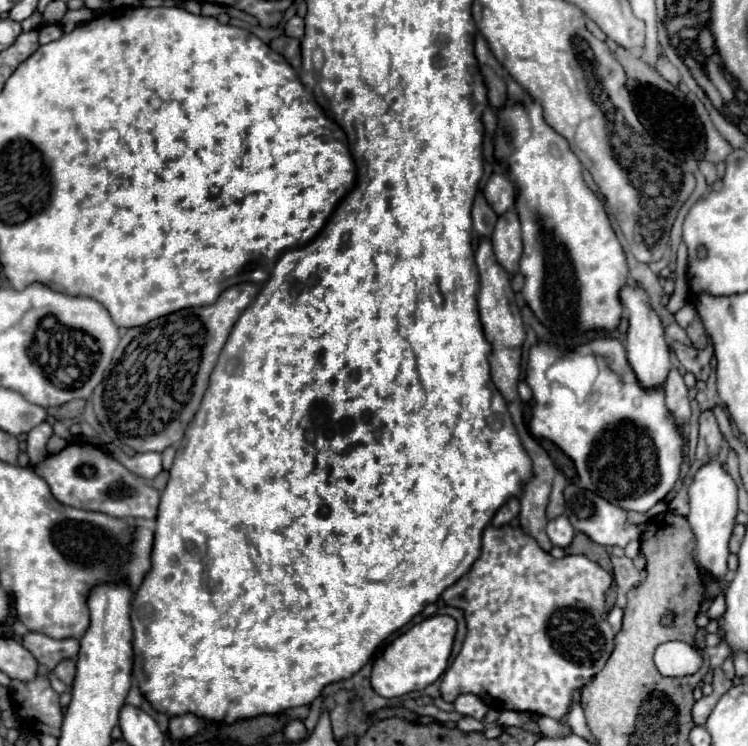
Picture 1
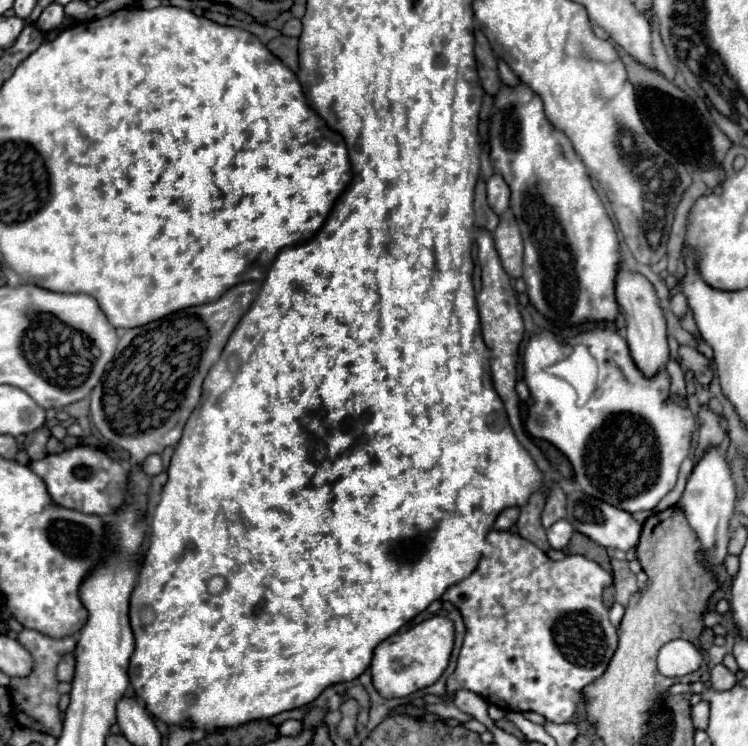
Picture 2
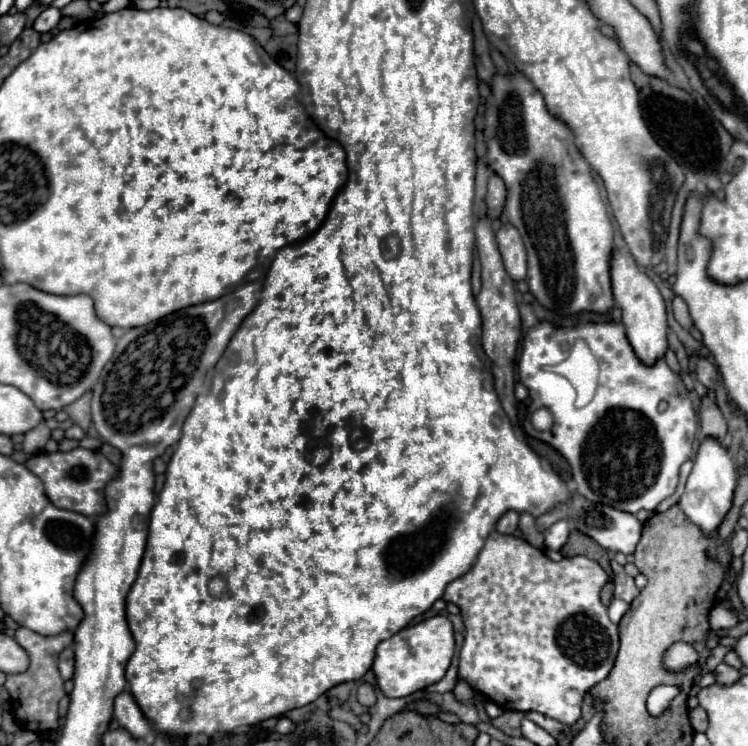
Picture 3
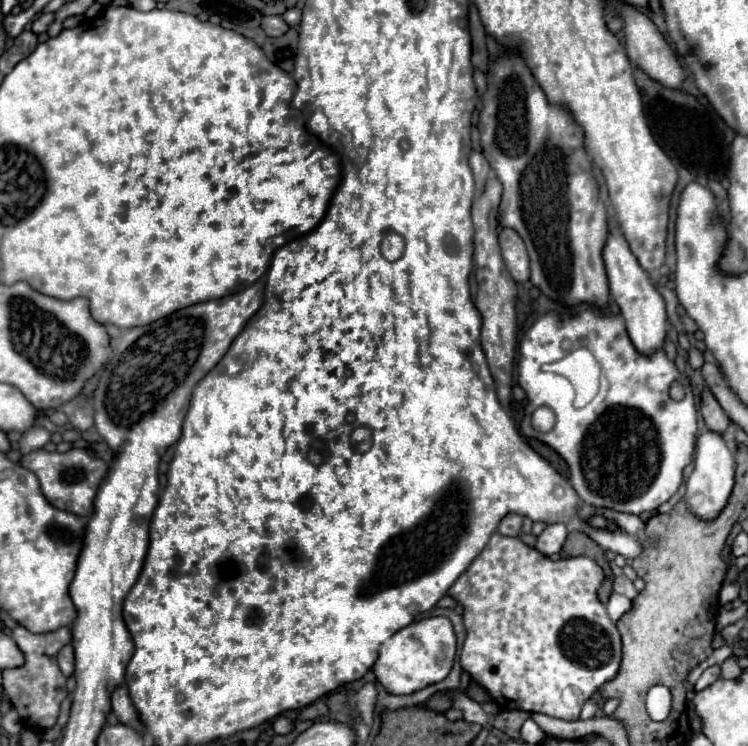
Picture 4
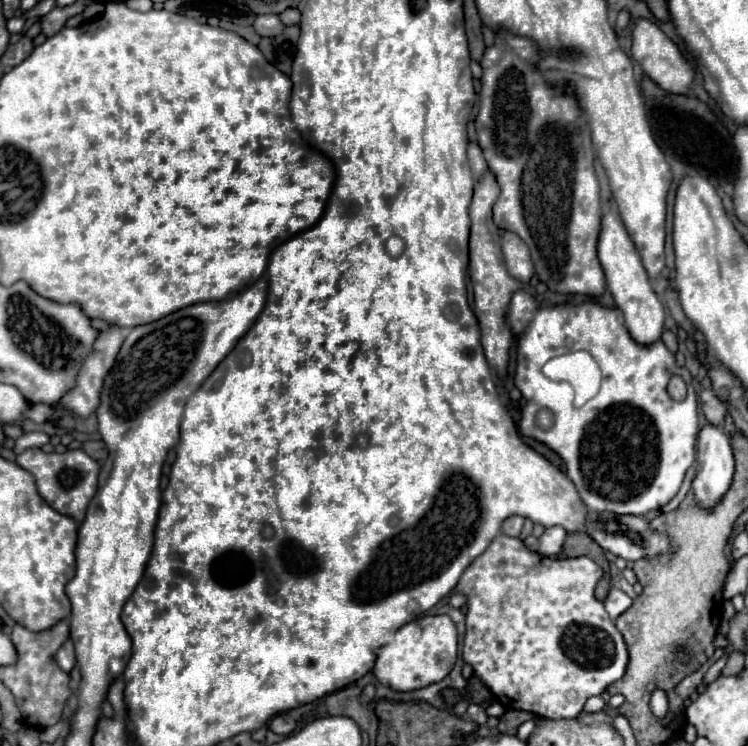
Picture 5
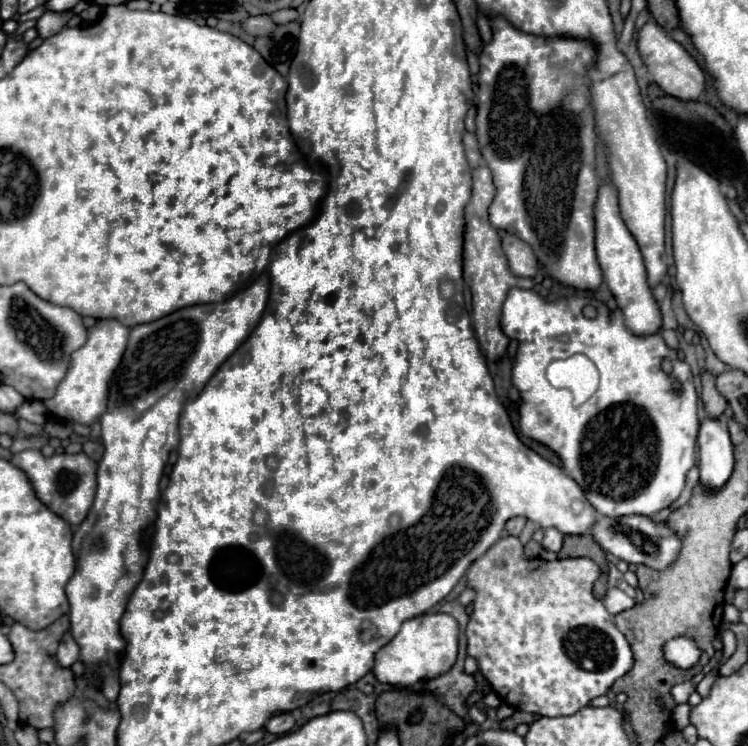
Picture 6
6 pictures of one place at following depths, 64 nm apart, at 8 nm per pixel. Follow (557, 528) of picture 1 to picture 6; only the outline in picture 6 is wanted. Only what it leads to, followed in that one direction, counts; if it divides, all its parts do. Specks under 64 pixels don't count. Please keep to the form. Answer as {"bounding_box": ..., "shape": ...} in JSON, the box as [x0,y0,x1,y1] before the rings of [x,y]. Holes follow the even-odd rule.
{"bounding_box":[542,528,562,552],"shape":[[[548,528],[544,532],[544,540],[542,540],[542,548],[546,550],[552,550],[552,552],[558,552],[562,548],[562,534],[556,530],[556,528]]]}

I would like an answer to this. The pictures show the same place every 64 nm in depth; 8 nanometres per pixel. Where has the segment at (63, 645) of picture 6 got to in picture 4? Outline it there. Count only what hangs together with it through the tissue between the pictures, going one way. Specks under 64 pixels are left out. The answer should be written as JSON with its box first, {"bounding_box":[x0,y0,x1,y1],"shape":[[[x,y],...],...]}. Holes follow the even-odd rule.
{"bounding_box":[58,644,74,676],"shape":[[[66,644],[60,652],[58,652],[58,666],[62,670],[64,676],[70,676],[74,672],[74,650],[70,644]]]}

